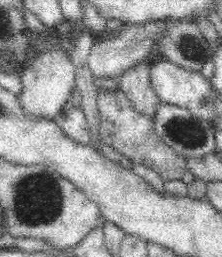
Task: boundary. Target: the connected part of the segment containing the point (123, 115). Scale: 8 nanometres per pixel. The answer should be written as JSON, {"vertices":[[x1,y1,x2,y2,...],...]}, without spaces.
{"vertices":[[102,89,97,92,97,106,101,118,100,138,102,144,116,149,120,155,128,158,133,166,145,165,164,181,182,180,187,171,187,163,174,149,166,146,155,133,154,122,147,115,138,113,129,103,125,93]]}

